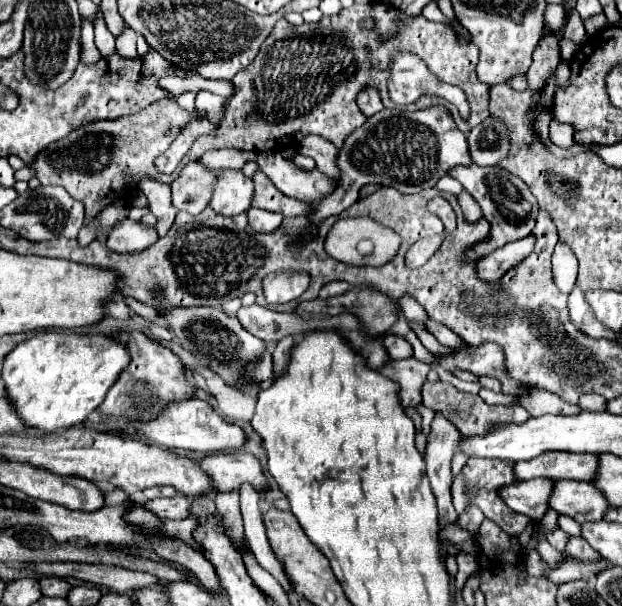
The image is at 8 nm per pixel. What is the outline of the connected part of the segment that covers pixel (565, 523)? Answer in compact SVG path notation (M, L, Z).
M565 515L559 517L559 527L561 527L567 535L579 535L579 529L581 529L581 525L579 525L577 521L573 521L571 517L565 517Z

